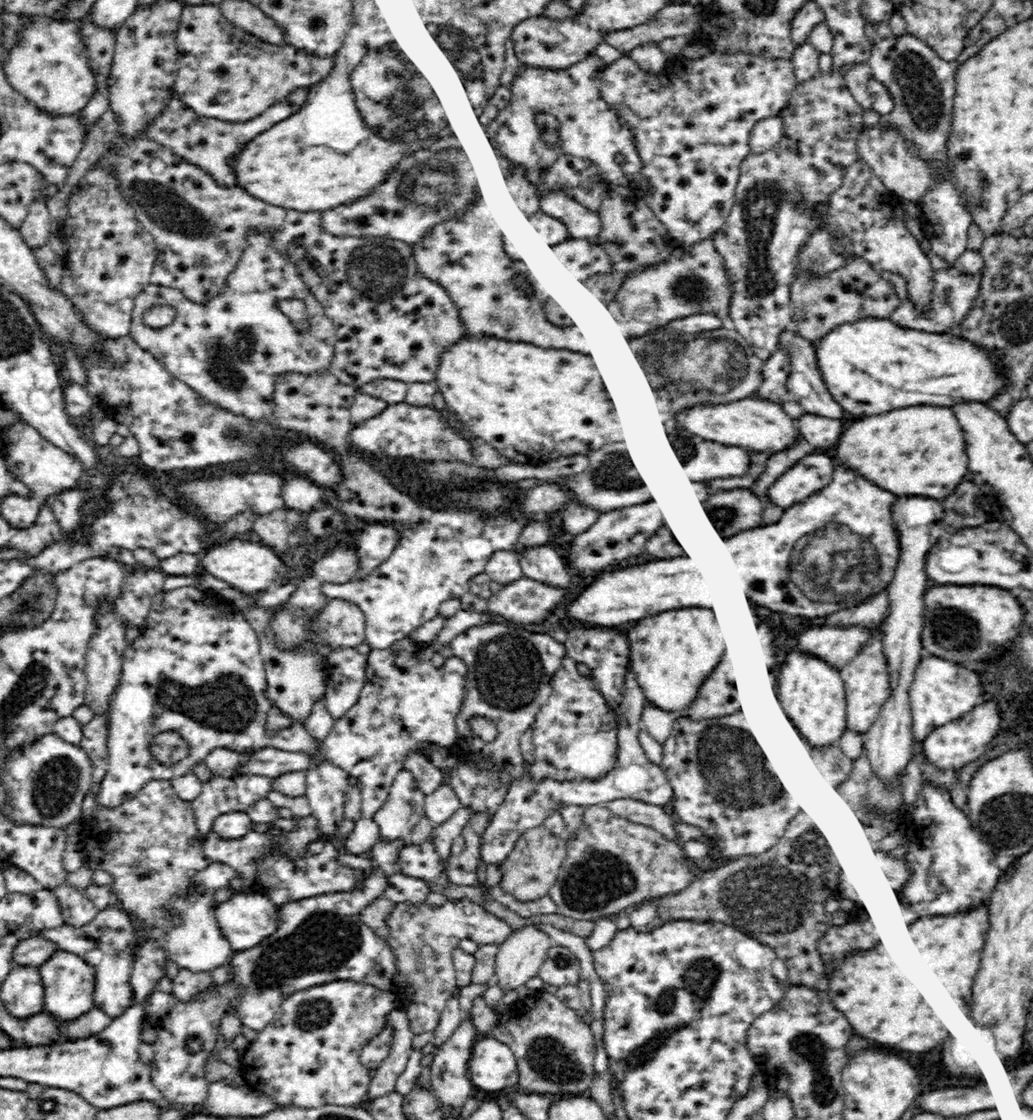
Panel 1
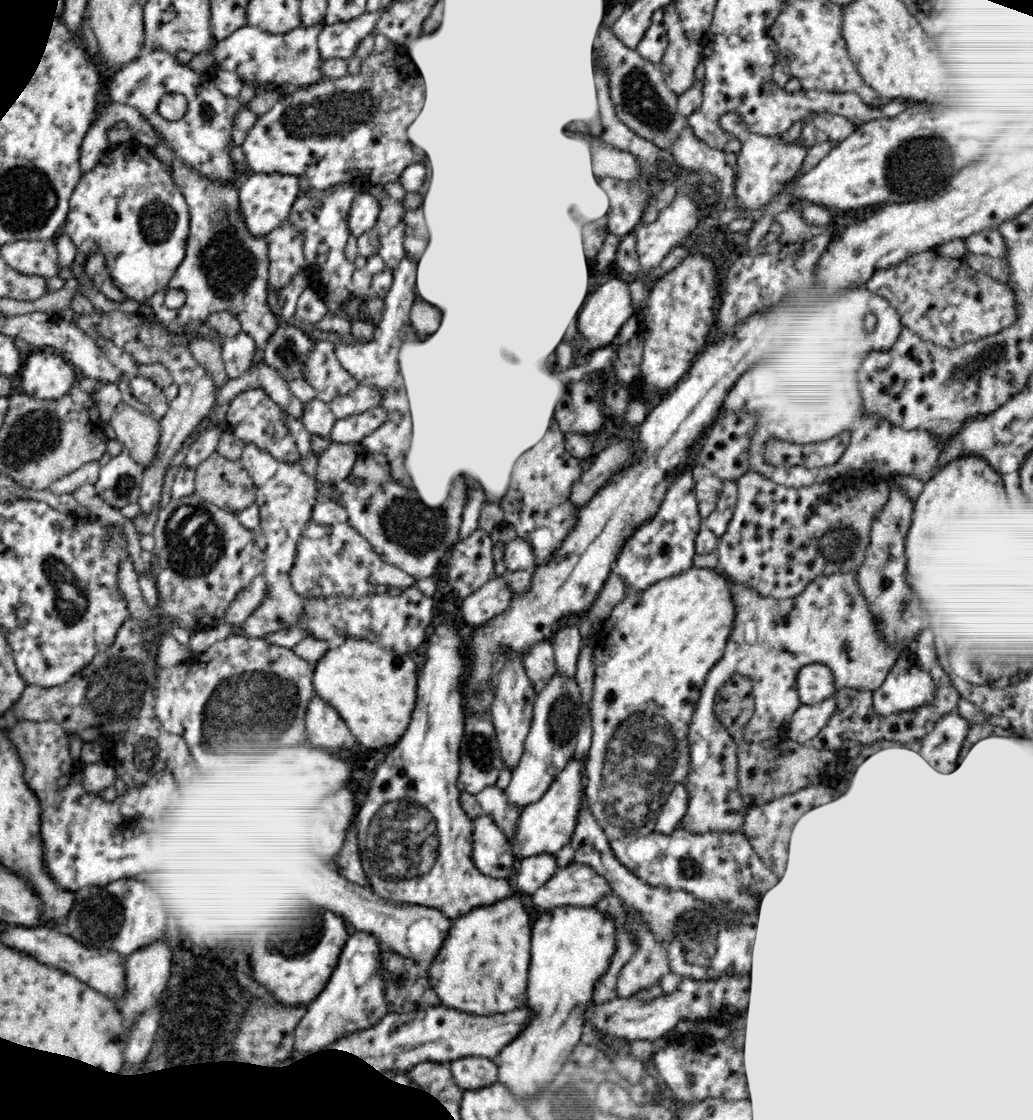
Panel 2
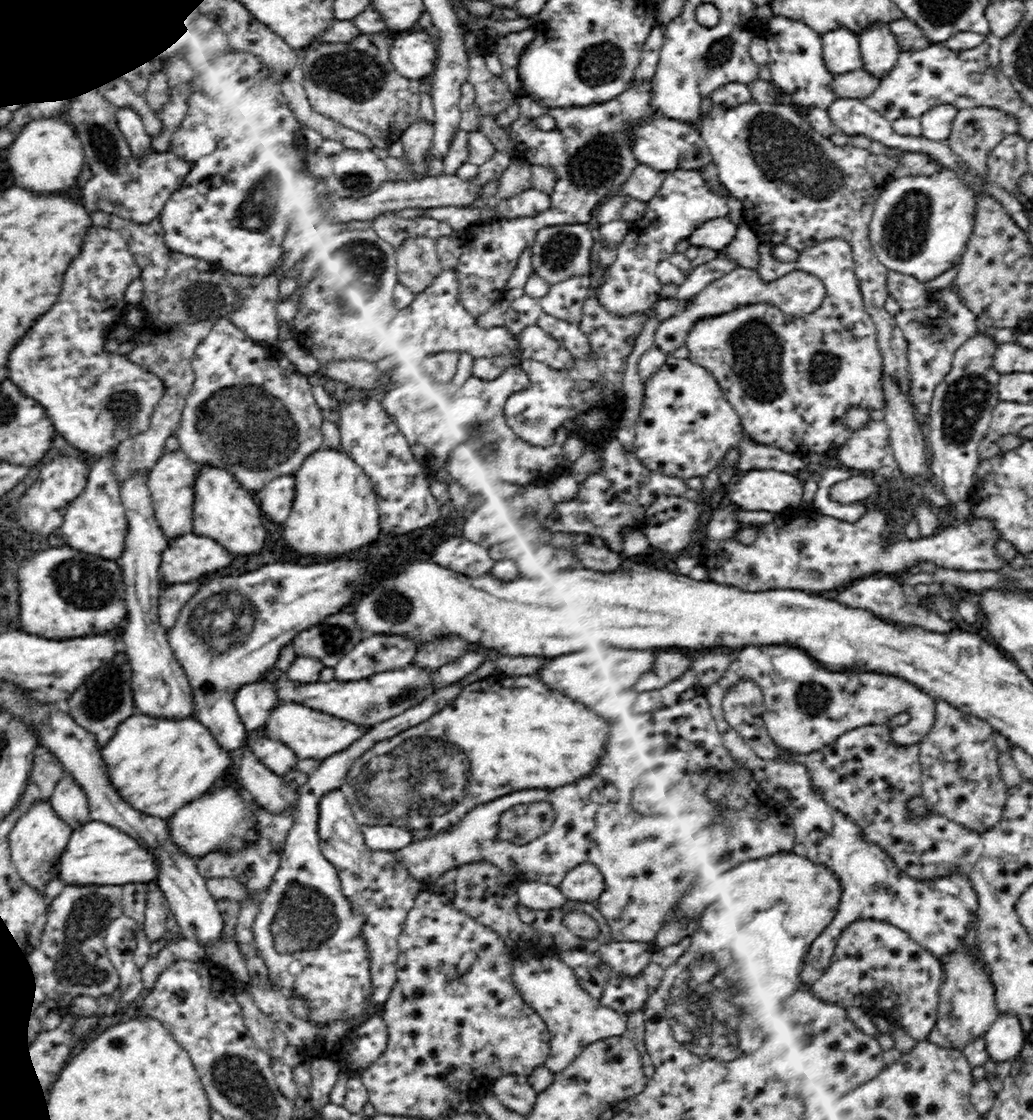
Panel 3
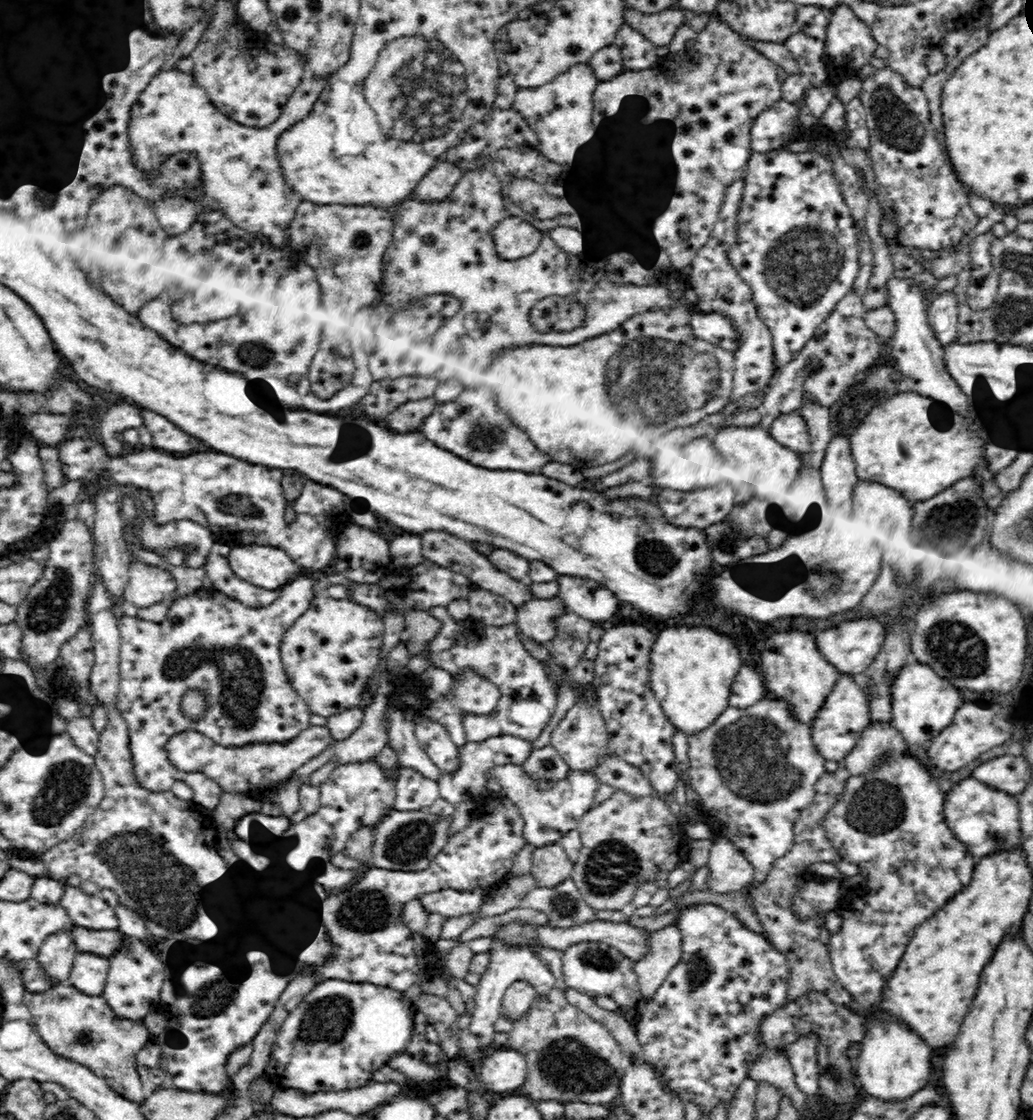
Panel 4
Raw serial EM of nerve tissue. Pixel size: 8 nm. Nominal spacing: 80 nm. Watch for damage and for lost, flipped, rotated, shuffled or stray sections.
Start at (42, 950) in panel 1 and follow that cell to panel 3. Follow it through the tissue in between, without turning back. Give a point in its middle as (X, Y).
(859, 84)

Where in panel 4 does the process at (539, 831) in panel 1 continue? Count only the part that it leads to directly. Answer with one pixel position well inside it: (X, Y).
(551, 866)

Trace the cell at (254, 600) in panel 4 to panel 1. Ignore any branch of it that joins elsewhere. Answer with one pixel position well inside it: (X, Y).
(296, 679)

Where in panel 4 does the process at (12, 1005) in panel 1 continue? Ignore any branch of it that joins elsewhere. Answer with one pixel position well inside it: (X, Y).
(57, 953)

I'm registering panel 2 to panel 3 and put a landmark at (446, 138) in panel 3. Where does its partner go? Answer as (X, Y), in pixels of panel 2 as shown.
(133, 391)

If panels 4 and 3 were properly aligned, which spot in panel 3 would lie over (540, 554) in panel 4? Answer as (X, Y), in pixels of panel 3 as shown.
(507, 580)

